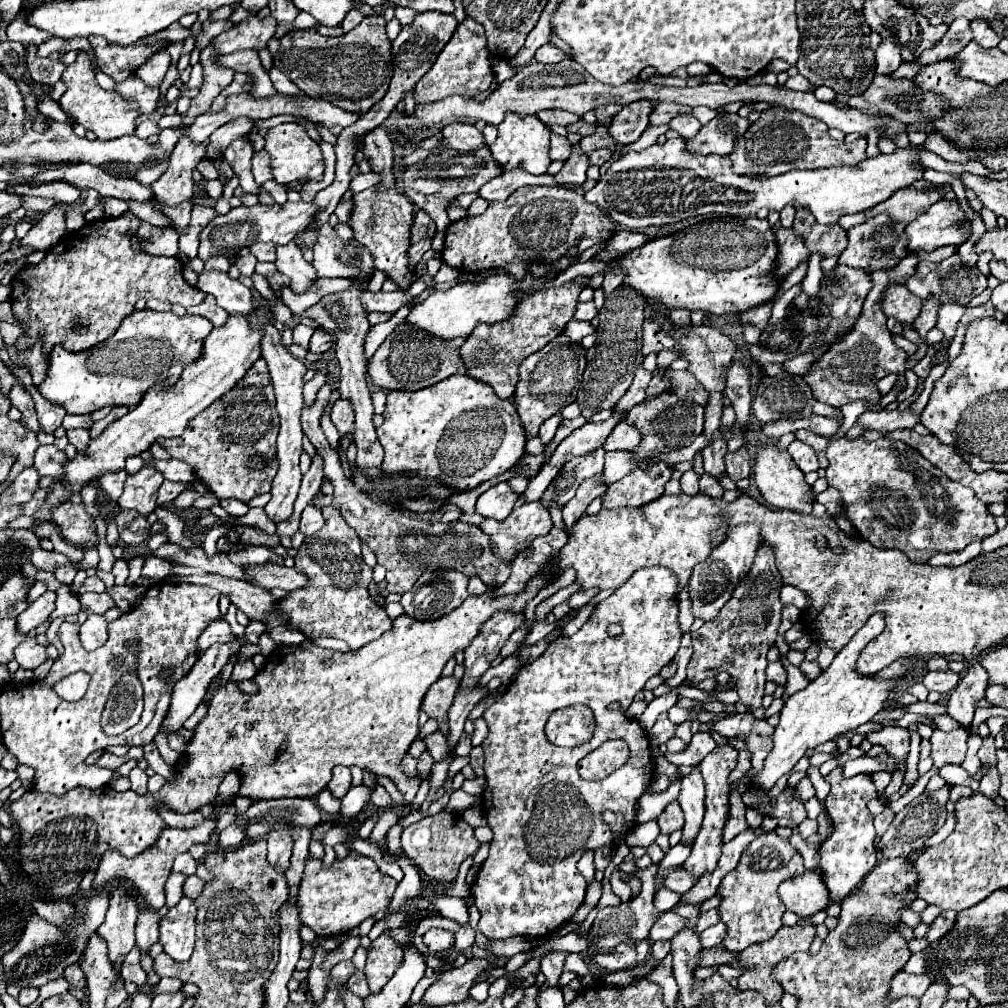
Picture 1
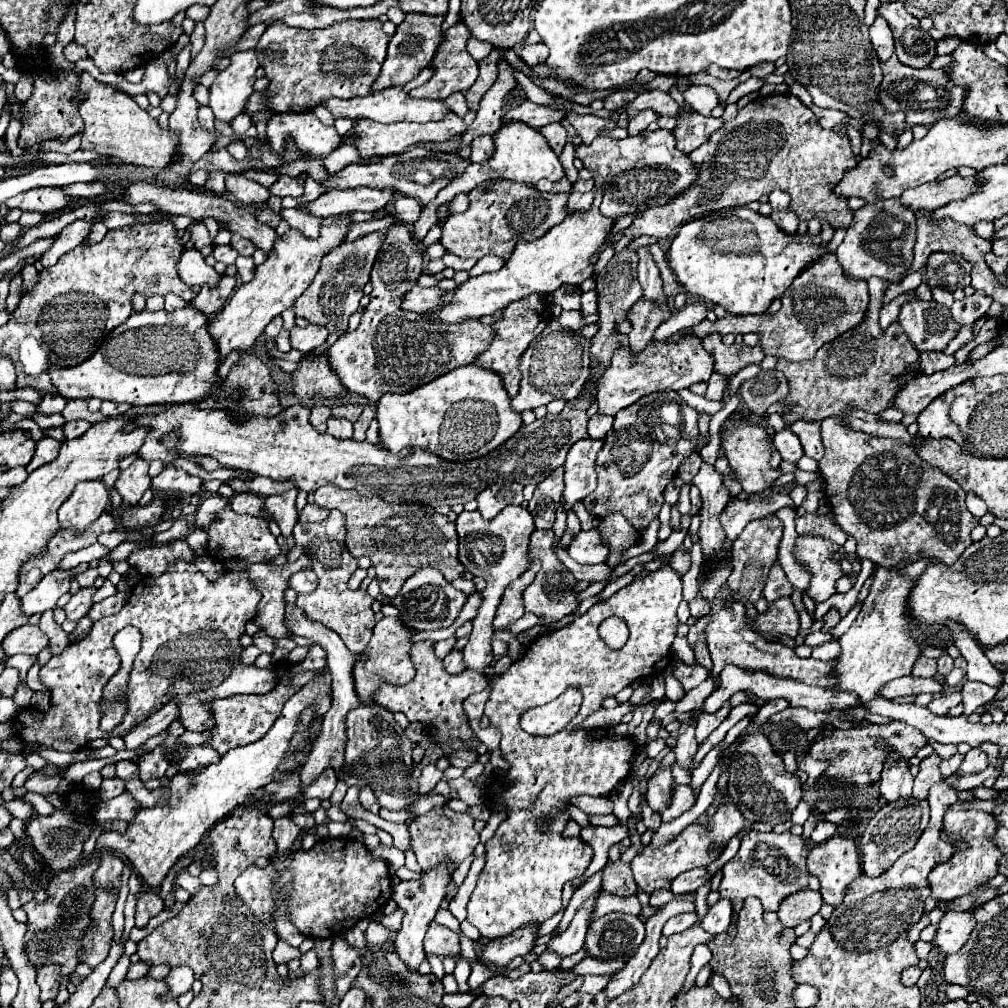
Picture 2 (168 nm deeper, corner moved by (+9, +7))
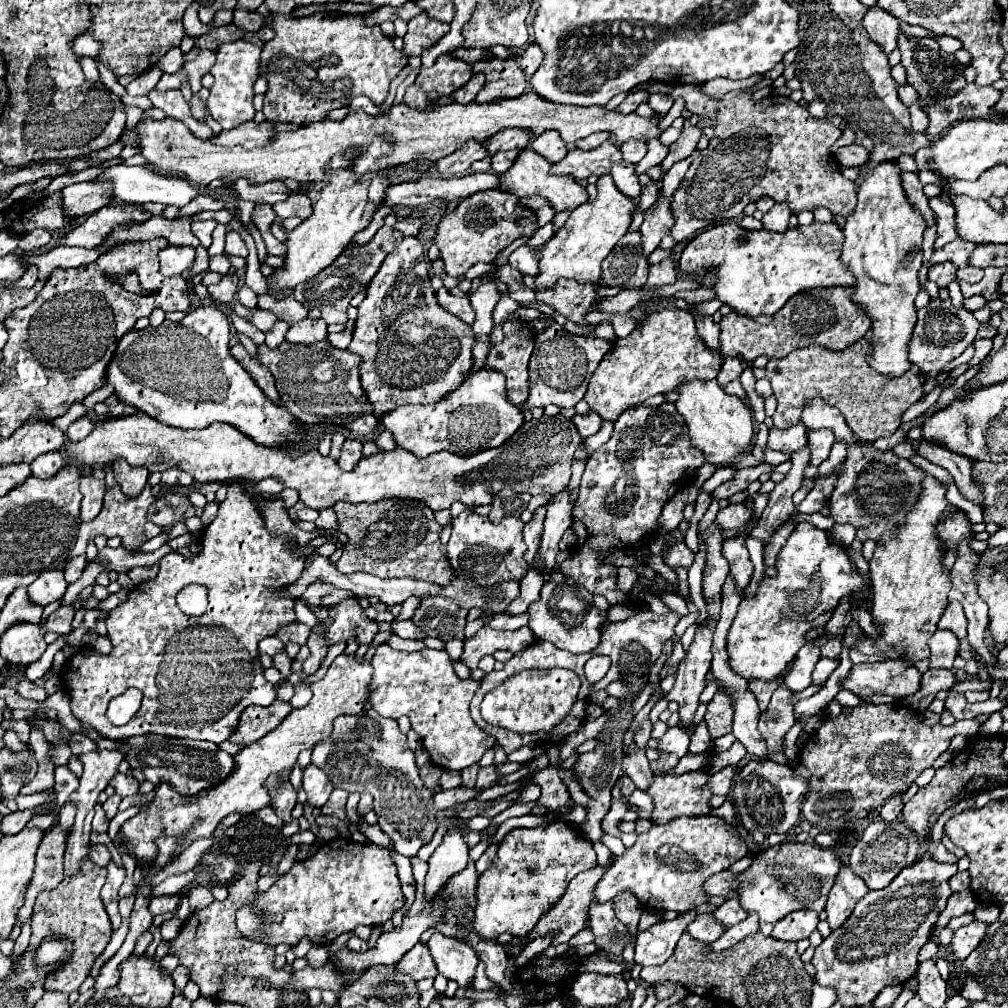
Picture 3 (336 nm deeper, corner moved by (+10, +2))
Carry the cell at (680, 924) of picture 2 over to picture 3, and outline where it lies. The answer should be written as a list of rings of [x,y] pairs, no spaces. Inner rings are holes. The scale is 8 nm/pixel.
[[[696,915],[696,919],[688,925],[686,931],[688,931],[694,939],[698,939],[698,941],[712,943],[714,939],[718,939],[718,937],[722,935],[724,927],[718,925],[712,915]]]

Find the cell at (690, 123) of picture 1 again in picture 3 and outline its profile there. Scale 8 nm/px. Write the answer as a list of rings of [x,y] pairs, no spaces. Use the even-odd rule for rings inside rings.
[[[650,95],[650,107],[658,113],[658,115],[666,115],[672,107],[674,99],[670,95]]]

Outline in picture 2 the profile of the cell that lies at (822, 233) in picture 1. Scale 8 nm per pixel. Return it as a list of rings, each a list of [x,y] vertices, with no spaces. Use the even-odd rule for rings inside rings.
[[[789,92],[759,96],[745,104],[739,108],[735,120],[723,124],[705,144],[693,150],[689,158],[699,170],[699,180],[667,204],[651,206],[637,214],[633,224],[623,230],[625,236],[647,234],[667,238],[695,216],[745,206],[775,188],[791,196],[791,208],[801,220],[829,220],[833,228],[847,228],[853,220],[847,198],[833,192],[845,172],[857,166],[851,142],[845,132],[823,130],[813,112]]]

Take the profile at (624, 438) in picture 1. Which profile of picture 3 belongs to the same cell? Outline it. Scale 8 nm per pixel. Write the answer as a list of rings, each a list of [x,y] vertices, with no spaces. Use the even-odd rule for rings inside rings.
[[[590,411],[590,413],[586,413],[586,415],[574,415],[574,417],[572,417],[572,423],[576,425],[578,433],[586,439],[586,437],[598,433],[598,429],[600,429],[600,425],[602,425],[602,417],[600,417],[598,413]]]

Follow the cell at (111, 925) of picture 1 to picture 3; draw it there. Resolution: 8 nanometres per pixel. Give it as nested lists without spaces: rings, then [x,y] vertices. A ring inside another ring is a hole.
[[[92,845],[90,853],[88,853],[88,859],[92,863],[96,863],[98,867],[106,867],[110,863],[110,851],[108,851],[106,845]]]

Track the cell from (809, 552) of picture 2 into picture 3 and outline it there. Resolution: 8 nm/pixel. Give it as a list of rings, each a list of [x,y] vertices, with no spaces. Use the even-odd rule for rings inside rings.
[[[806,521],[796,523],[794,533],[778,553],[776,569],[778,575],[766,577],[754,599],[740,601],[736,619],[728,631],[730,667],[746,679],[770,681],[778,677],[806,643],[806,631],[824,625],[840,597],[864,589],[864,579],[852,571],[844,549],[832,543],[826,531]],[[816,583],[820,583],[820,587]]]

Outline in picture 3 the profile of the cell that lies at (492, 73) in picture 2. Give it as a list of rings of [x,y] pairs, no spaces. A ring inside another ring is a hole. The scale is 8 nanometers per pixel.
[[[476,73],[464,87],[460,87],[460,89],[456,89],[456,91],[452,93],[452,99],[454,99],[456,103],[468,105],[468,103],[472,103],[472,101],[476,99],[476,95],[478,95],[478,91],[480,91],[482,87],[484,87],[484,75]]]

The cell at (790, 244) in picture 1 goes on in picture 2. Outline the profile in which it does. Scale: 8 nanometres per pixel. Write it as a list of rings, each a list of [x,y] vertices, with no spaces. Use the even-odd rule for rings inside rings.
[[[773,210],[771,218],[785,230],[785,232],[797,232],[799,218],[793,214],[793,210]]]

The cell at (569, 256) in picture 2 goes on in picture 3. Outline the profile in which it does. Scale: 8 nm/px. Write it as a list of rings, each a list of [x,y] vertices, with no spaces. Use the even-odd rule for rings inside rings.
[[[602,175],[596,183],[598,197],[592,203],[584,203],[572,211],[570,219],[562,229],[558,229],[538,251],[538,275],[522,275],[522,281],[528,289],[536,291],[540,287],[550,289],[556,285],[558,279],[568,277],[576,279],[578,283],[598,283],[600,279],[600,263],[608,257],[612,247],[622,239],[630,221],[632,221],[632,207],[634,203],[624,197],[610,175]]]

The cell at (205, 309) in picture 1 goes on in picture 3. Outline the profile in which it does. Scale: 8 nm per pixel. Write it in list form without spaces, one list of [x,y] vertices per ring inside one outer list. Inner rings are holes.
[[[230,273],[224,275],[220,283],[208,285],[210,299],[216,305],[228,305],[228,303],[232,303],[232,299],[236,297],[236,291],[238,291],[238,277],[236,275],[230,275]]]

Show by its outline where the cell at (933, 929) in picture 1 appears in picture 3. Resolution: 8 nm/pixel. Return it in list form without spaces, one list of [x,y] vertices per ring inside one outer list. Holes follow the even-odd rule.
[[[972,921],[970,925],[964,925],[954,931],[954,937],[950,941],[950,951],[956,955],[956,959],[966,959],[968,953],[980,943],[986,931],[986,923]]]

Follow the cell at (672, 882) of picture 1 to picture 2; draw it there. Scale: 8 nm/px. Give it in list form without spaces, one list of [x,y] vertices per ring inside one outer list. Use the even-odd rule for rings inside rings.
[[[697,868],[697,870],[689,870],[681,876],[677,876],[673,880],[671,892],[673,894],[685,894],[685,892],[695,892],[697,888],[701,888],[703,884],[707,884],[711,880],[711,874],[707,868]]]

